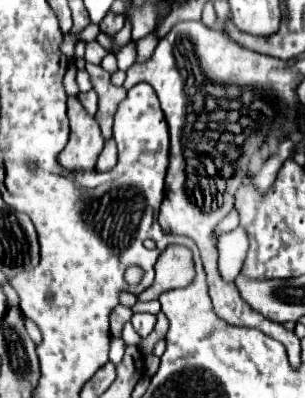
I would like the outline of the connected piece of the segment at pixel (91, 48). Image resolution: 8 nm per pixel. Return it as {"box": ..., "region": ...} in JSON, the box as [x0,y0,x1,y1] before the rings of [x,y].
{"box":[84,41,108,65],"region":[[[90,41],[90,43],[86,45],[86,55],[84,55],[84,59],[86,59],[88,63],[96,63],[96,65],[98,65],[106,53],[108,53],[108,51],[106,51],[104,47],[100,47],[98,41]]]}

